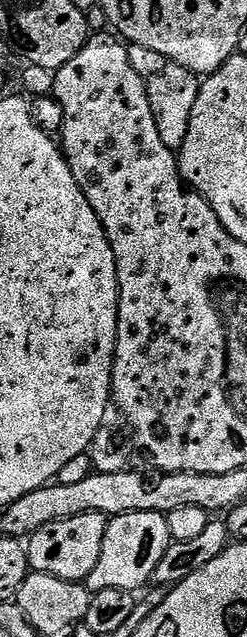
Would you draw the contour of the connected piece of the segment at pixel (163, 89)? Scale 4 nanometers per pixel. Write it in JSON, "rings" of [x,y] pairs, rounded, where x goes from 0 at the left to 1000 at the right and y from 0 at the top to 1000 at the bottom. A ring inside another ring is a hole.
{"rings":[[[514,71],[522,99],[538,99],[538,111],[571,118],[587,130],[587,149],[603,155],[603,168],[619,168],[619,193],[636,193],[636,207],[652,212],[652,224],[700,237],[717,237],[749,224],[749,212],[765,212],[765,187],[781,187],[781,162],[798,162],[806,135],[814,132],[810,116],[733,105],[733,99],[700,99],[700,93],[668,93],[640,80],[603,80],[603,74],[555,74]]]}

